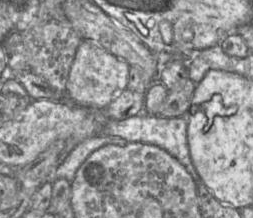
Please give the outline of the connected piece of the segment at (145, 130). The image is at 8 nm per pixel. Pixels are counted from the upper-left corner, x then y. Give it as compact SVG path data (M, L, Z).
M140 113L124 120L106 119L103 123L102 133L108 136L118 136L128 142L141 142L152 144L167 151L176 158L190 174L196 187L202 183L192 163L189 147L187 143L187 118L179 117L162 117L158 115L148 115Z

